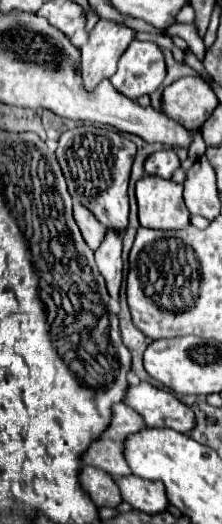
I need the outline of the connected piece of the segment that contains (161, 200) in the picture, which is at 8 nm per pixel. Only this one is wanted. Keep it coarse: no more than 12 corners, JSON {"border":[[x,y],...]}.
{"border":[[144,175],[136,183],[142,227],[184,229],[180,183]]}

